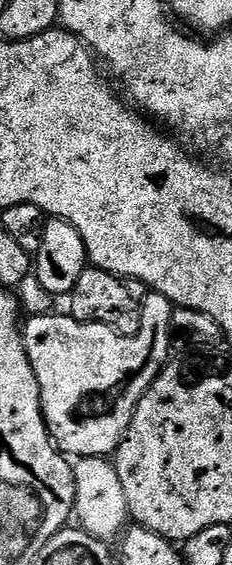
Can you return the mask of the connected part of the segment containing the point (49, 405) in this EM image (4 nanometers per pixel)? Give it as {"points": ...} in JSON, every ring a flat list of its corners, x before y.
{"points":[[148,291,141,330,132,336,123,336,109,326,83,324,69,314,26,317,23,341,39,383,47,432,64,456,107,458,119,449,129,422,133,422,137,402,172,355,172,311,169,298]]}

